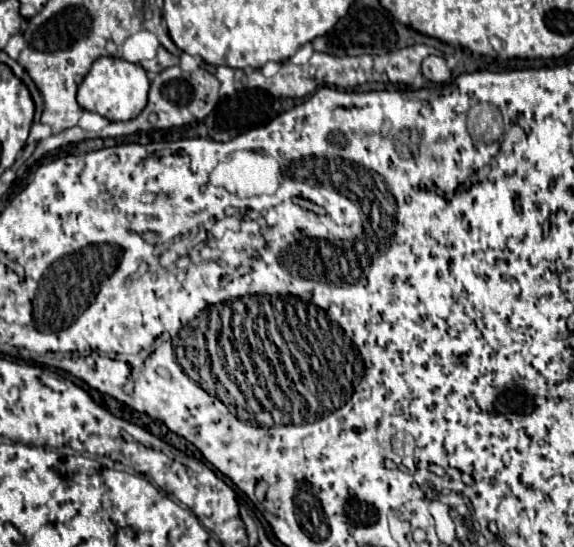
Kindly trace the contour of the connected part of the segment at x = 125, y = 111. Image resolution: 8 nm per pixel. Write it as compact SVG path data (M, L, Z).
M103 56L97 58L79 86L77 102L83 110L97 112L107 120L131 120L141 114L147 106L147 92L149 92L149 78L147 72L139 64L131 64L123 58Z

